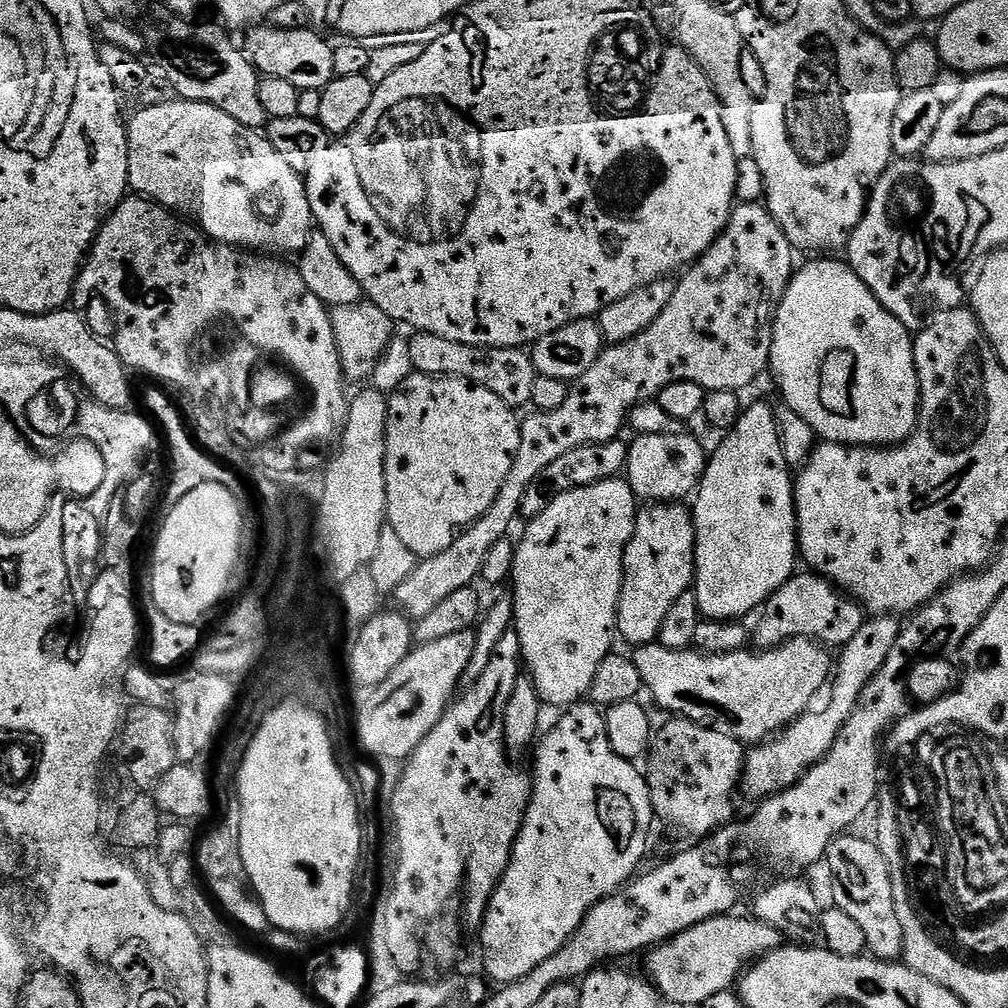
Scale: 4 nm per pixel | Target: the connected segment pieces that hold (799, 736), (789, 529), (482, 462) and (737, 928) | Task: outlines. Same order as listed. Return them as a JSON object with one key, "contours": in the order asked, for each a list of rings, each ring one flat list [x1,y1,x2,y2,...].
{"contours":[[[872,616,865,619,862,630,858,630,858,634,854,634,854,638,850,638,850,642,839,649,824,712,809,710,763,746,753,747,744,758,743,791,748,791,755,798,767,798,777,792,785,792,824,758,834,746,836,735,850,718,862,690,866,690,874,674,878,674,886,658,890,658,890,650,894,650,894,642,898,642,901,627,901,621,895,616]],[[752,404,741,411,738,422,727,433,728,436,716,448,716,453,707,457,704,476,700,479,700,487,694,493,696,505,691,505,692,524,696,527,696,574,694,591,698,598,701,617,710,620,734,620,748,618,752,611,759,609,776,593,781,586,797,571,798,564,798,533,796,530,796,493,794,491,794,472,786,462,786,454,780,441,780,424,776,420,776,408,768,404]],[[411,374,388,396,388,421,386,422,386,458,384,469,386,470,386,506,388,515,386,524,394,528,403,545,408,546,418,558,442,554,450,542,454,542,464,529,476,523,490,510,494,498,498,498,498,490,502,490,502,482,506,482,506,474,510,474,510,466,514,466,518,446,520,445,520,425,517,413,498,394,490,394,490,390,482,390,482,386,474,386,465,380,454,380,438,376,422,376]],[[715,916,674,938,657,944,647,953,647,979,656,986,665,1001,672,1004,698,1006,714,994,729,991,742,973,762,956,781,947,781,929,765,924,763,920,736,916]]]}

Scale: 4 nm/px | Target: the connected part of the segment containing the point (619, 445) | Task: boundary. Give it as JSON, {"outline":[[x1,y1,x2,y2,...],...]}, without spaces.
{"outline":[[617,438,601,444,578,446,578,450,570,450,570,454,562,454,562,458,550,462,550,466,546,466,546,470,540,471,538,478,530,482,530,487,526,490,526,498,522,498,520,516,525,521,530,521,538,514,542,514,542,510,546,510,546,506,550,506,550,502,558,498,558,494,566,494,582,486,619,477,625,471,628,462,628,444,622,441,623,439]]}

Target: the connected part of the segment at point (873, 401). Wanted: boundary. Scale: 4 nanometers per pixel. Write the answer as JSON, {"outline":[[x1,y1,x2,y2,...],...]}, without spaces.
{"outline":[[812,258,809,264,804,264,795,269,790,286,782,298,776,315,776,325,772,335,772,349,770,350,770,376,776,379,776,384,780,387,780,392,784,395,783,403,794,414,798,414,816,433,821,441,830,444,851,444,853,448,874,448,877,446,891,446,893,444,903,444,905,440,912,437,916,425,920,422,920,383,916,373,916,363,914,362,914,350,912,349,913,333,858,278,858,274,852,269,852,265,843,259,832,260,836,258]]}

